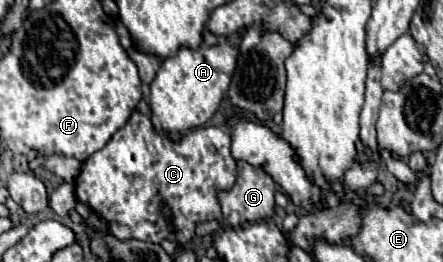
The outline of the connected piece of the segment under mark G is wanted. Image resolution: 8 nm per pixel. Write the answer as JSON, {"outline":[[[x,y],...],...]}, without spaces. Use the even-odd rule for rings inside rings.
{"outline":[[[238,161],[238,177],[234,187],[230,191],[218,191],[224,227],[231,227],[225,218],[228,211],[236,211],[234,214],[229,213],[229,217],[234,216],[234,222],[238,222],[238,225],[270,217],[274,209],[274,191],[276,183],[268,173],[264,173],[264,169],[248,165],[246,161]]]}

